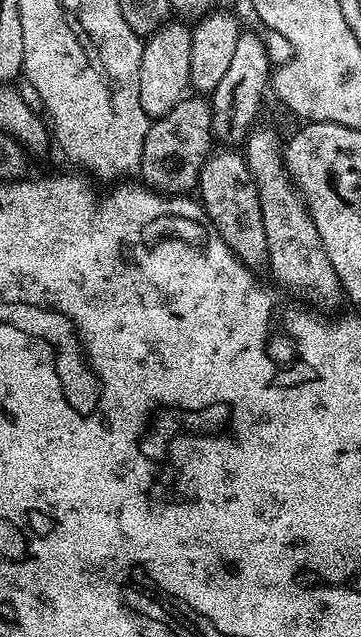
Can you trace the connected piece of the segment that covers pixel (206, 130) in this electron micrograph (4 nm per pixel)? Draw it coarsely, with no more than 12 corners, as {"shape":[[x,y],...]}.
{"shape":[[205,97],[153,119],[141,181],[189,195],[211,149]]}

